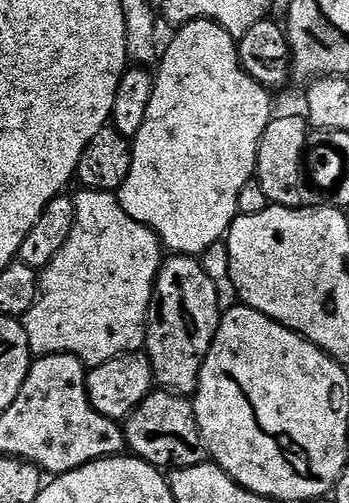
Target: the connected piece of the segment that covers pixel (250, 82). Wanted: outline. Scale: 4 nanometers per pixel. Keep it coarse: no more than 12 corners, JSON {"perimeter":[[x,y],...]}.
{"perimeter":[[237,38],[162,49],[120,205],[199,258],[274,110]]}

